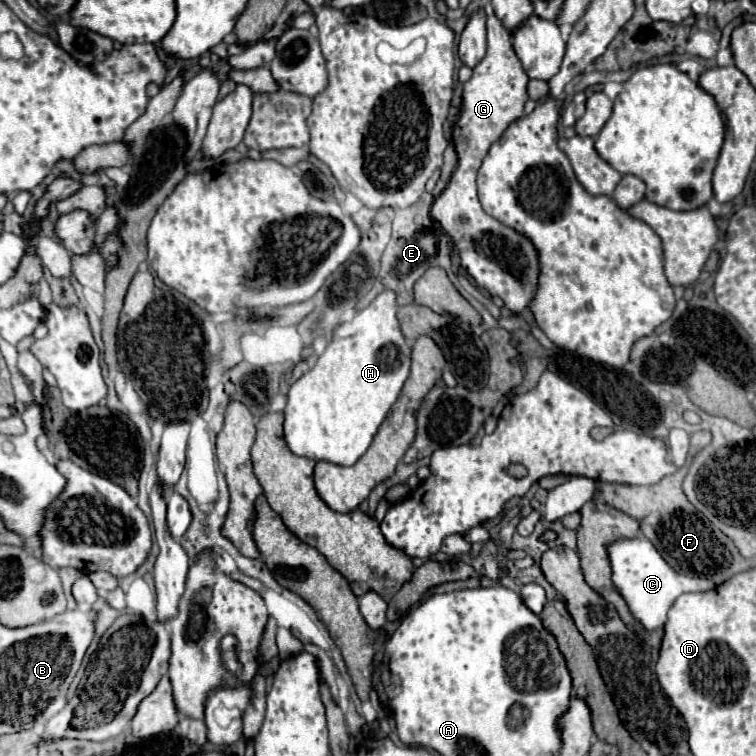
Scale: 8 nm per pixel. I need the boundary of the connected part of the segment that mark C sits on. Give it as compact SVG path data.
M632 537L632 539L616 539L608 547L610 567L612 567L612 583L620 597L624 597L630 615L646 629L656 631L664 625L666 613L672 607L672 603L688 591L708 591L714 587L708 577L688 577L682 573L676 573L656 551L656 547L646 537Z

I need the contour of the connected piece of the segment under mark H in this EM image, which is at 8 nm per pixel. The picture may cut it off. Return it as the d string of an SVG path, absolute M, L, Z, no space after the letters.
M382 291L368 307L358 311L352 321L334 329L334 335L316 365L290 385L284 407L284 441L294 455L350 467L366 453L410 373L410 347L400 331L396 309L394 291Z

